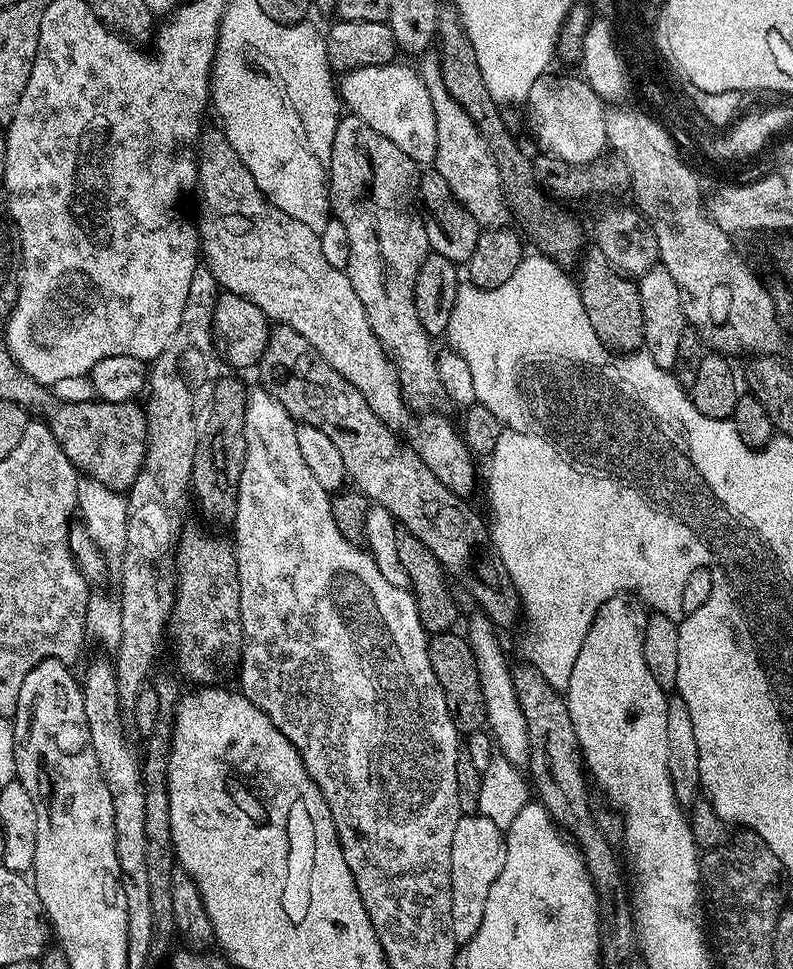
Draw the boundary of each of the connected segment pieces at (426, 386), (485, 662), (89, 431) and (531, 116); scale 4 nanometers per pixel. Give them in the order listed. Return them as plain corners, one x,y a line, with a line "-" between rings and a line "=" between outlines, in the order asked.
344,114
334,130
328,182
331,215
346,226
346,236
350,238
348,277
358,302
362,302
372,333
400,373
406,403
420,414
439,409
436,407
445,394
438,378
437,353
432,352
434,340
422,326
414,302
418,270
430,251
424,221
414,203
418,165
398,150
390,138
370,130
362,118
=
483,614
471,620
466,631
466,639
471,646
478,666
479,682
482,685
483,704
486,706
487,724
489,733
497,751
503,759
510,763
522,766
527,763
529,754
529,734
525,715
522,714
521,704
518,702
517,692
512,680
512,666
508,664
496,626
=
94,398
78,404
60,402
55,406
46,423
77,473
107,488
128,490
144,464
148,440
145,409
136,402
106,404
=
539,76
530,86
526,101
528,124
543,151
571,164
589,164
605,155
609,147
606,134
606,104
588,81
576,76

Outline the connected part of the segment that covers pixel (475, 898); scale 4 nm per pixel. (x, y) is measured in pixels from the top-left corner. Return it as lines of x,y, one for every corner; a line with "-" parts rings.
475,814
461,815
454,830
454,846
450,850
450,882
452,883
452,905
450,906
450,926
454,930
454,938
458,942
467,942
478,934
478,926
482,926
482,914
486,914
486,898
490,898
490,888
502,874
502,866
506,862
505,833
490,818

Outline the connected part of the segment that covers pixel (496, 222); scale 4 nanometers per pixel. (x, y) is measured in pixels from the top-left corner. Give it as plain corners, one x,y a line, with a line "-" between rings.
424,54
419,57
418,71
426,90
430,94
430,102
434,106
436,119
436,158
435,171
450,186
454,198
474,217
481,226
504,226
509,223
510,213
508,201
504,198
504,187
498,174
498,166
494,154
488,149
488,143
480,128
462,110
462,106
446,90
446,82
442,80
440,57
436,54

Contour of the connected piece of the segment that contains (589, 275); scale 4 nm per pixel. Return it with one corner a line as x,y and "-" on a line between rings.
595,246
583,253
578,265
578,287
582,306
590,318
590,326
598,334
600,341
616,354
627,354
637,351
644,342
644,319
642,318
642,302
640,290
635,279
619,272
614,265

